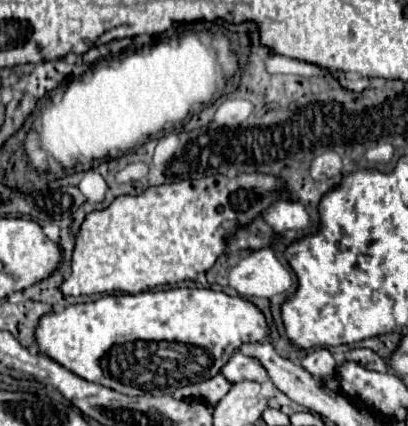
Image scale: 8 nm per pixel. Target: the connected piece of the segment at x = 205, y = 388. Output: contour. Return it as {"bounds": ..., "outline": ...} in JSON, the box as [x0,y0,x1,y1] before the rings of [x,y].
{"bounds":[175,375,231,405],"outline":[[[217,375],[217,377],[213,377],[205,383],[197,383],[193,387],[183,387],[181,391],[175,393],[175,397],[179,397],[179,399],[197,399],[197,401],[203,401],[203,403],[217,405],[227,395],[229,389],[231,389],[231,383],[223,375]]]}

